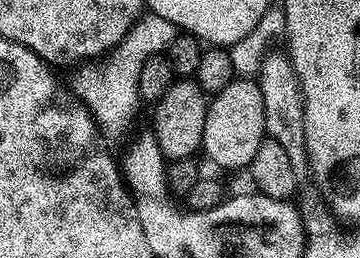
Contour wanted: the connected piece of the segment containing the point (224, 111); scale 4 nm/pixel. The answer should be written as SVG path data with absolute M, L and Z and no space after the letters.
M237 77L222 89L222 93L211 96L206 113L203 154L208 154L220 167L236 171L239 167L251 168L254 153L266 137L264 110L262 109L262 89L252 77Z

